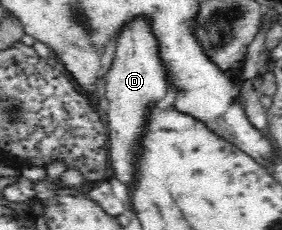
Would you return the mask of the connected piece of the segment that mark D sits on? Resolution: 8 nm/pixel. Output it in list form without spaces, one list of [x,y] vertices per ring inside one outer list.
[[[147,16],[131,18],[119,30],[117,56],[103,78],[103,90],[105,90],[103,98],[107,102],[107,118],[104,121],[108,128],[111,167],[117,180],[121,180],[125,184],[127,192],[132,179],[133,144],[143,126],[143,116],[147,110],[145,104],[161,100],[167,94],[167,90],[171,90],[159,48],[161,46],[153,32],[151,20]]]

